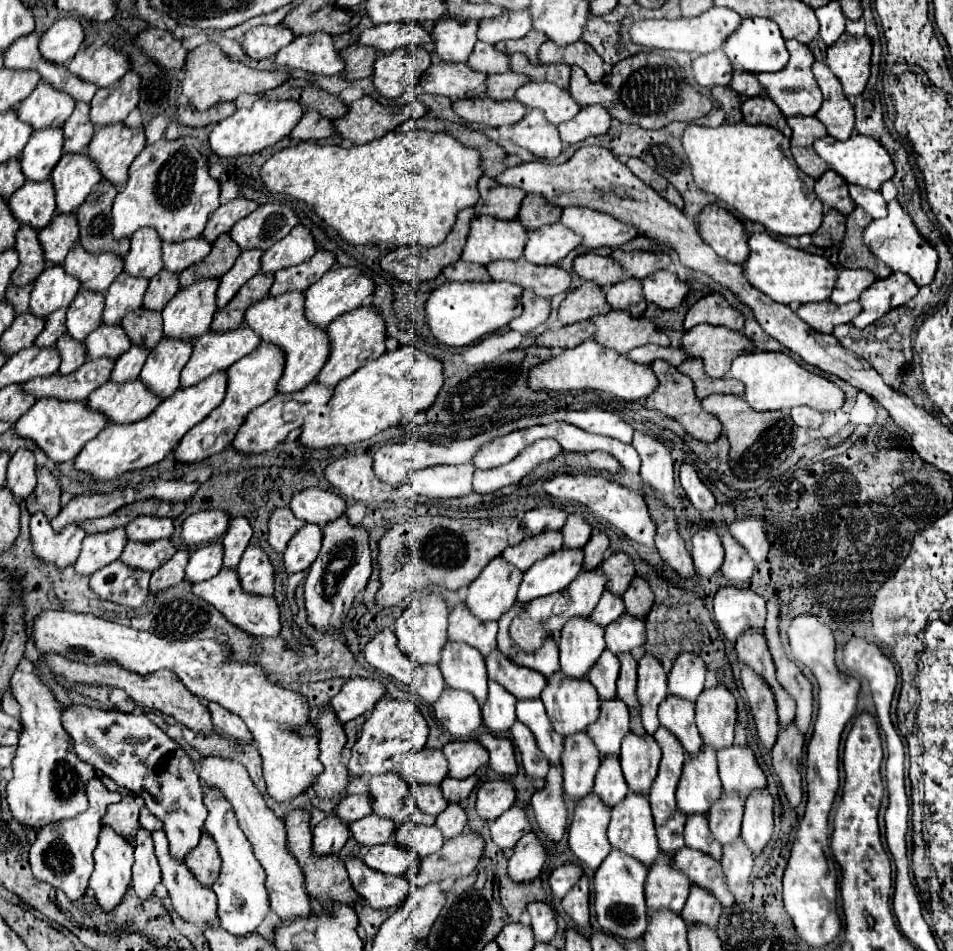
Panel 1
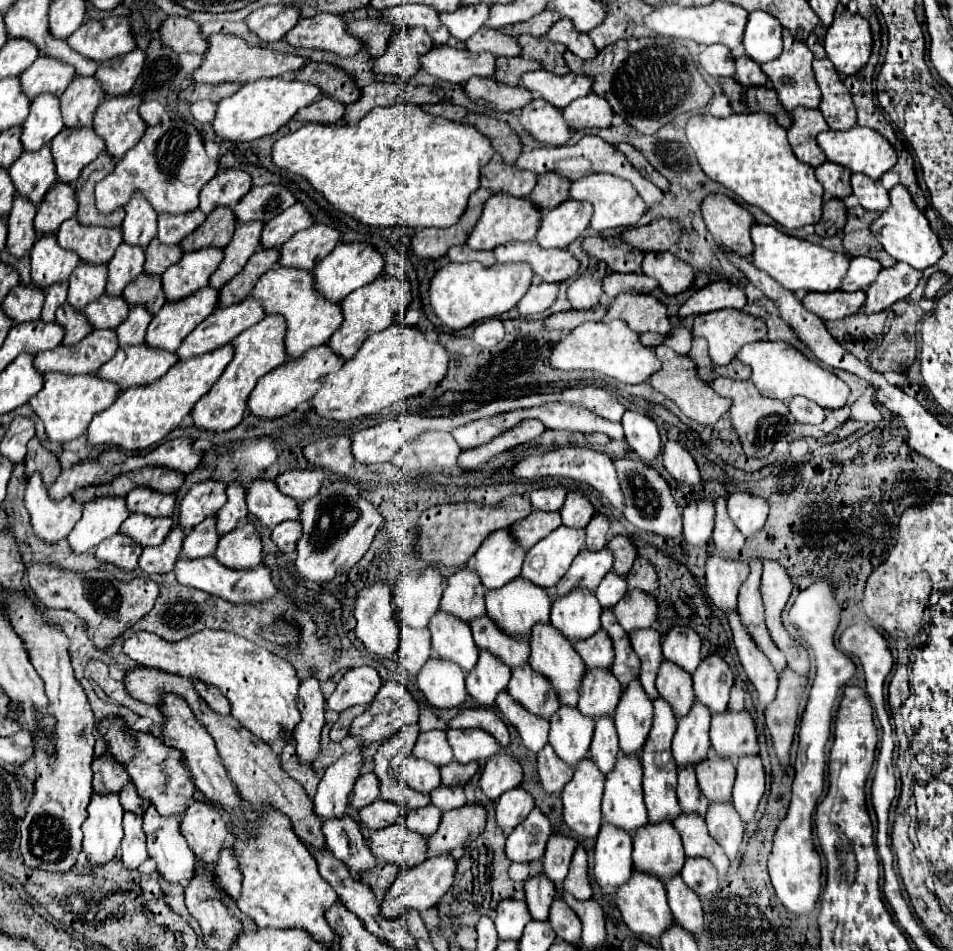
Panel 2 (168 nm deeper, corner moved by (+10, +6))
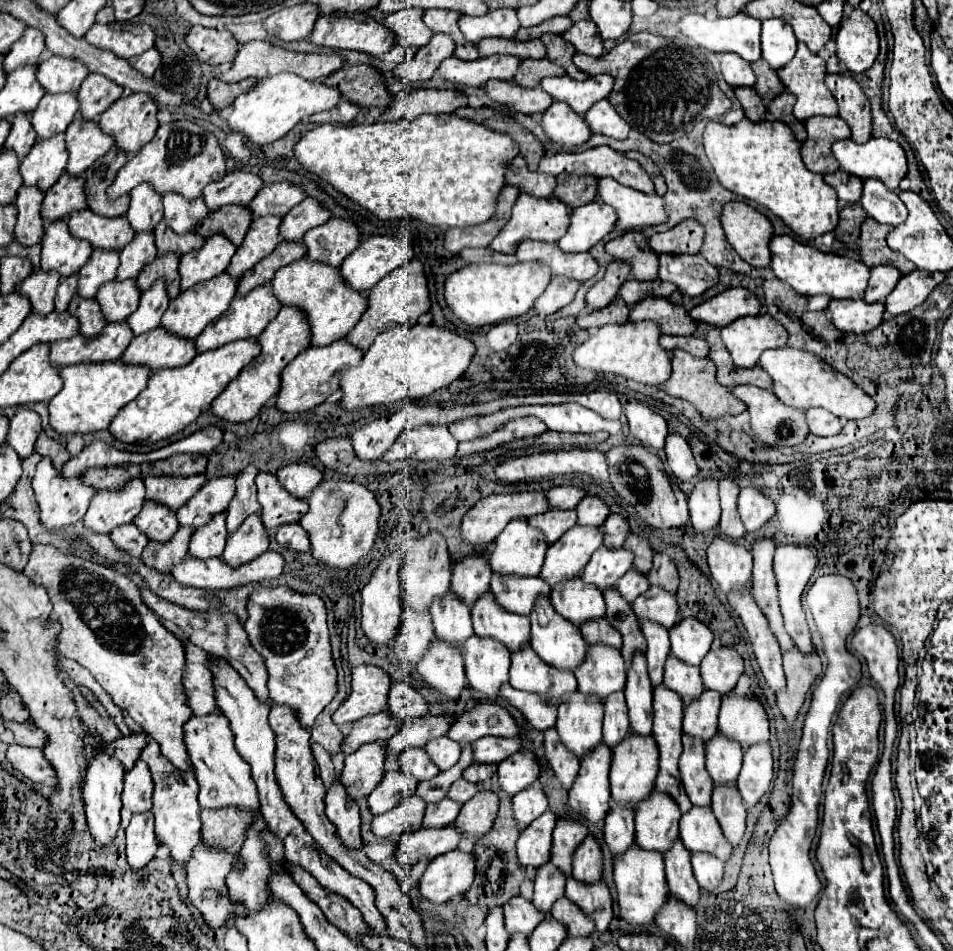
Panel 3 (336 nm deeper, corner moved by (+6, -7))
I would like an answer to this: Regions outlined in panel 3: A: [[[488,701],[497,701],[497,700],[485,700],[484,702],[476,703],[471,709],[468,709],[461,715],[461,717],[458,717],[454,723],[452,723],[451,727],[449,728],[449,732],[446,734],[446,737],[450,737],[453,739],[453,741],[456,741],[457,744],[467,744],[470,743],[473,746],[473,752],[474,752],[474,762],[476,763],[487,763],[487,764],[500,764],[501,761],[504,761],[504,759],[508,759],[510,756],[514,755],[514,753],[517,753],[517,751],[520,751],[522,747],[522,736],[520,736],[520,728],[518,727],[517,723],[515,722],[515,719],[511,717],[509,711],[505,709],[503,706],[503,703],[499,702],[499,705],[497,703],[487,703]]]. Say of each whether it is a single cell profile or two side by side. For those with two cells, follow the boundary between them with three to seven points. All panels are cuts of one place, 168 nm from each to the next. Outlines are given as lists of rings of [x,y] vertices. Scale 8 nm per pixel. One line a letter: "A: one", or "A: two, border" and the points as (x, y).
A: two, border (518, 735), (514, 737), (485, 735), (478, 738), (472, 744)

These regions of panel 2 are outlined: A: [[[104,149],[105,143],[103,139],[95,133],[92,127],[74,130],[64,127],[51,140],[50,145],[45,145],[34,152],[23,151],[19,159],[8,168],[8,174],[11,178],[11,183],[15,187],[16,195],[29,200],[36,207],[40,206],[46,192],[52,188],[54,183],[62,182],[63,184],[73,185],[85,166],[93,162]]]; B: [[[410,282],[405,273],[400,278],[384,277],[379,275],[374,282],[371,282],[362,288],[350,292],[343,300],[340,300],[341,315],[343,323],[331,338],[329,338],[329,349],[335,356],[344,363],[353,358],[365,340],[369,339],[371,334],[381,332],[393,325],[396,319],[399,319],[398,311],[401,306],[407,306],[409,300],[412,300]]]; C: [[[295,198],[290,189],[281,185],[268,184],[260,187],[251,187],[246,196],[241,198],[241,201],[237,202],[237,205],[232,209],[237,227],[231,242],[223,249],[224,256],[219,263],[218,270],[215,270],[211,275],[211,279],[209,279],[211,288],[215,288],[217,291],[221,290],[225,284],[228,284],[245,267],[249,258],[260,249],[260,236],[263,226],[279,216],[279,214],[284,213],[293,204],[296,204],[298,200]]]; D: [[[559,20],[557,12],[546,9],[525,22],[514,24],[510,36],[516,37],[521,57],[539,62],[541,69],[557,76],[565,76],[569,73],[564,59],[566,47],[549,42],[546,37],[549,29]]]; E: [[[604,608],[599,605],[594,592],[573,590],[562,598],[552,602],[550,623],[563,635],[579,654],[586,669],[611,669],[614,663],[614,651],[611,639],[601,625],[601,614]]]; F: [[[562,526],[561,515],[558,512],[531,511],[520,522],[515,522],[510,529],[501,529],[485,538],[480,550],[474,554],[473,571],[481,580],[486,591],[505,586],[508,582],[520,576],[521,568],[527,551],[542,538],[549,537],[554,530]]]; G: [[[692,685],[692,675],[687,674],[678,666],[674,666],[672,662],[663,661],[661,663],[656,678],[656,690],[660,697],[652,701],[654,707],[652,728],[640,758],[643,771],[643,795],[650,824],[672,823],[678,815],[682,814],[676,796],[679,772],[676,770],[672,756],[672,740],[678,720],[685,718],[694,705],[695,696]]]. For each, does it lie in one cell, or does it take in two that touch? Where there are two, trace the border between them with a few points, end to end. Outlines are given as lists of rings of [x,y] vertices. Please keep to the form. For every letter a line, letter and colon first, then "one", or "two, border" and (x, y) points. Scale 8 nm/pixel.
A: two, border (50, 145), (49, 150), (56, 181)
B: one
C: two, border (237, 225), (248, 221), (259, 221), (263, 225)
D: two, border (545, 36), (535, 37), (528, 33), (522, 33), (516, 37)
E: two, border (601, 629), (599, 628), (585, 639), (572, 644)
F: two, border (509, 529), (509, 536), (526, 552)
G: two, border (659, 697), (670, 707), (677, 721)

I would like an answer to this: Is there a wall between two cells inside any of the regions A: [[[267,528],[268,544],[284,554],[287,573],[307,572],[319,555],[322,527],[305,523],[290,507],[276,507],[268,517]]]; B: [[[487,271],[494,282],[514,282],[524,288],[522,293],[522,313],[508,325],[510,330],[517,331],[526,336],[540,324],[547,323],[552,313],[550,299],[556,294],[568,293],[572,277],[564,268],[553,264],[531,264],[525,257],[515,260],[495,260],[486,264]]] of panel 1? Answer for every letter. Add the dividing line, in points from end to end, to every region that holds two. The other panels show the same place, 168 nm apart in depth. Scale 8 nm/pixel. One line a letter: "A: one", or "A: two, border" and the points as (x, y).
A: two, border (305, 525), (288, 540), (283, 553)
B: two, border (524, 289), (530, 288), (537, 295), (549, 299)

